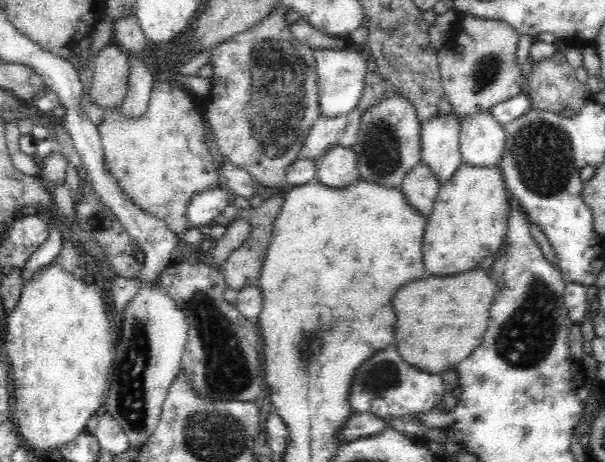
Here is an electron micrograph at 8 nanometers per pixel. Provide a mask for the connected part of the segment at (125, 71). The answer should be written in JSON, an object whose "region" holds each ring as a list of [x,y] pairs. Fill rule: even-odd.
{"region":[[[108,44],[100,50],[96,56],[94,82],[90,84],[90,102],[104,112],[122,108],[132,68],[134,62],[130,60],[130,54],[118,44]]]}

